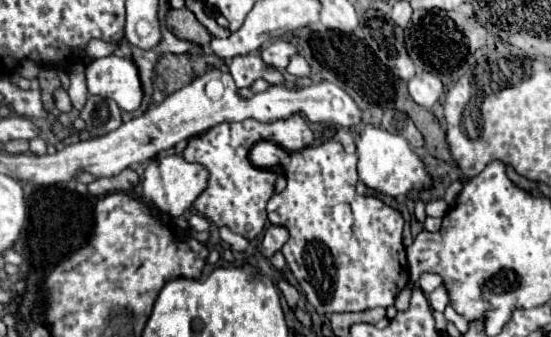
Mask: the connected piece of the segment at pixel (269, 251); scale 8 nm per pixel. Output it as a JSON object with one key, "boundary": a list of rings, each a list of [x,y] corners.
{"boundary":[[[269,225],[269,229],[265,231],[265,237],[263,237],[263,243],[261,243],[261,253],[267,259],[273,257],[277,251],[281,251],[281,247],[287,243],[287,239],[289,239],[289,233],[285,227]]]}

